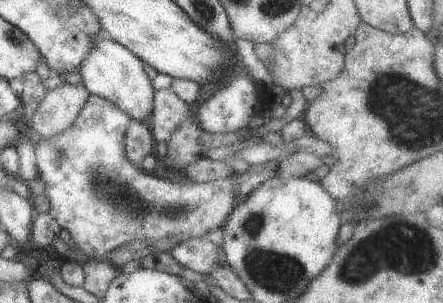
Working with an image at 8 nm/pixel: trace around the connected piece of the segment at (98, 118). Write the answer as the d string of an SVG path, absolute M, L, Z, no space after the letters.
M88 95L76 120L67 130L55 137L34 140L34 161L38 176L45 185L43 194L48 198L47 211L60 228L67 230L69 242L85 254L84 260L104 260L109 251L126 242L165 237L181 242L189 237L204 235L205 231L220 228L239 199L233 190L231 177L219 177L204 183L181 182L176 178L161 180L133 166L126 159L123 144L125 129L131 121L129 115L121 112L112 102Z

